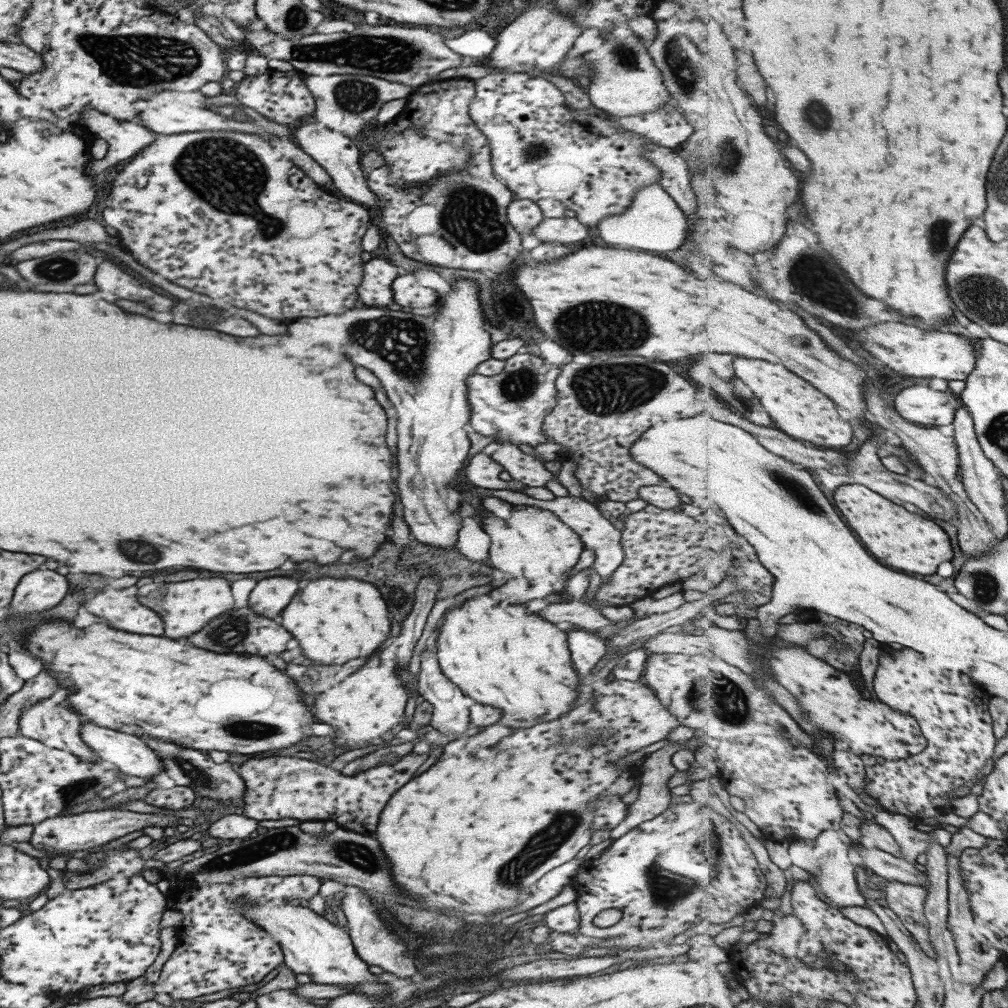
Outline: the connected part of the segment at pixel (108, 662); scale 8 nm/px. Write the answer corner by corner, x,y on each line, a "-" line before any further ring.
50,622
36,628
32,634
28,634
28,650
34,658
42,660
42,671
50,672
50,678
56,681
60,688
70,690
68,702
80,714
82,723
94,723
115,731
121,730
125,734
139,738
150,736
150,738
158,738
158,741
168,740
174,744
182,744
186,748
196,748
204,752
220,750
220,752
238,752
238,754
262,754
270,750
288,748
300,740
306,740
308,737
302,732
302,726
310,726
316,722
316,718
312,716
312,710
304,702
304,694
298,690
294,680
286,676
282,670
270,666
264,657
258,655
216,654
216,652
206,652
202,648
192,648
188,644
180,644
176,640
168,640
164,636
138,636
138,634
108,628
106,624
94,624
88,630
78,630
68,622

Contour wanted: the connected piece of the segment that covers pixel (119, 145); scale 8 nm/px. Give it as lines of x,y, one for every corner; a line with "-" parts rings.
95,108
84,109
79,122
88,128
90,134
105,140
109,146
105,158
93,160
86,166
88,175
96,176
120,160
133,158
156,140
155,134
142,124
116,120

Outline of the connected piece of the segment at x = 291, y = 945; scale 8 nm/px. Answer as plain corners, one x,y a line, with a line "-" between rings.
242,903
239,908
250,920
273,936
281,946
284,964
295,974
308,974
312,983
350,986
353,992
383,1000
391,991
391,984
380,982
368,971
366,964
355,951
349,932
342,926
330,923
323,915
301,905
275,905
272,903

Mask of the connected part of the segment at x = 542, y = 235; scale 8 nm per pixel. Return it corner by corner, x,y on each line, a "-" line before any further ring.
544,217
532,232
542,242
560,242
560,244
574,244
588,236
588,227
576,217
547,218

